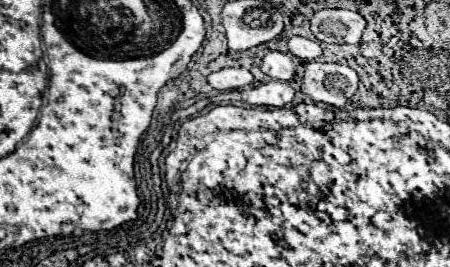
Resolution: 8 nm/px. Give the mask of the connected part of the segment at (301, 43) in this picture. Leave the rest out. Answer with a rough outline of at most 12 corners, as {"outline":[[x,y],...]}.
{"outline":[[306,37],[288,41],[292,55],[302,61],[322,57],[320,45]]}

